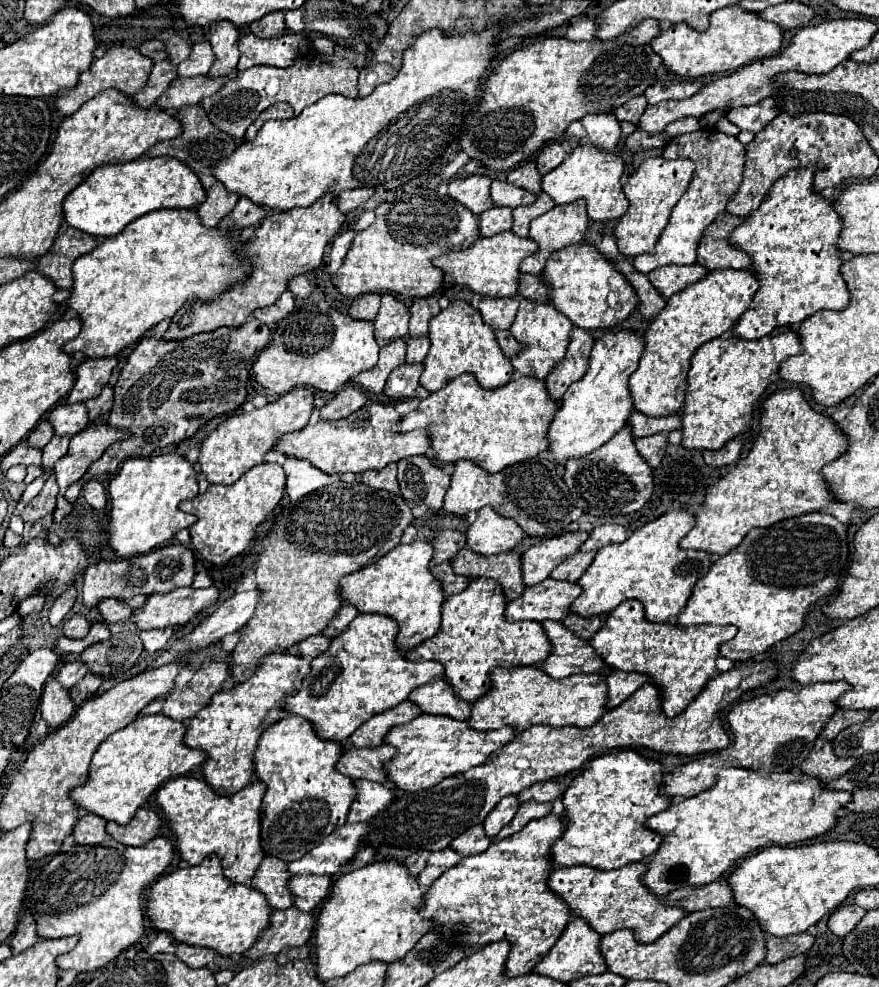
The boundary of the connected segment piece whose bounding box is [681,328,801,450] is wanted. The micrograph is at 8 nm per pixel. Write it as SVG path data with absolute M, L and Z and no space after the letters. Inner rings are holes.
M777 328L757 340L745 340L729 332L701 346L691 358L681 444L685 448L719 450L725 442L747 432L751 428L755 404L769 386L769 376L779 370L785 358L799 352L801 338L791 328Z

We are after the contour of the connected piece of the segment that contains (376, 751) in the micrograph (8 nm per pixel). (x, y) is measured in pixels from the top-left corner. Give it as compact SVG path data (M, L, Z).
M347 742L345 754L337 762L337 770L353 780L367 778L371 782L389 782L389 774L385 770L385 764L393 760L395 748L385 744L379 748L355 748Z

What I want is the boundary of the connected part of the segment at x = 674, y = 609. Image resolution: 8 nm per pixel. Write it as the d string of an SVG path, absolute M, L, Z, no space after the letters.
M687 508L671 510L637 528L625 542L601 548L589 570L579 580L583 594L571 604L571 610L579 612L581 616L609 614L623 600L635 598L645 606L647 620L675 620L685 608L697 578L703 578L715 560L715 556L709 552L679 548L679 540L693 528L693 522L695 514L691 514Z

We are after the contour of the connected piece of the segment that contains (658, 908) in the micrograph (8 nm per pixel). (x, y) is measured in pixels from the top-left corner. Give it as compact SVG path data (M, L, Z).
M635 862L617 870L593 870L593 866L561 866L549 876L549 888L571 906L575 916L585 918L595 932L611 934L621 928L631 928L635 930L639 942L649 944L669 932L687 914L679 906L661 906L659 896L641 882L645 870L645 862Z

